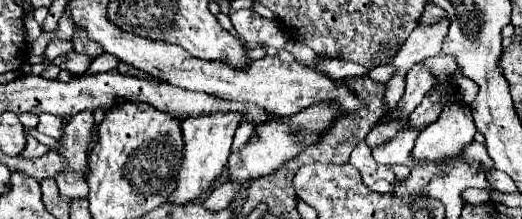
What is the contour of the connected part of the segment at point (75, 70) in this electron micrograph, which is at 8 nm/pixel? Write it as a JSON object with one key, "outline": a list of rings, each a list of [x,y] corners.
{"outline":[[[69,51],[67,55],[59,55],[53,63],[55,63],[59,69],[69,71],[71,75],[77,75],[77,77],[79,77],[79,73],[83,75],[83,73],[85,73],[85,67],[89,67],[91,61],[93,61],[93,59],[87,57],[87,55],[79,55],[79,53],[75,53],[75,51]]]}

